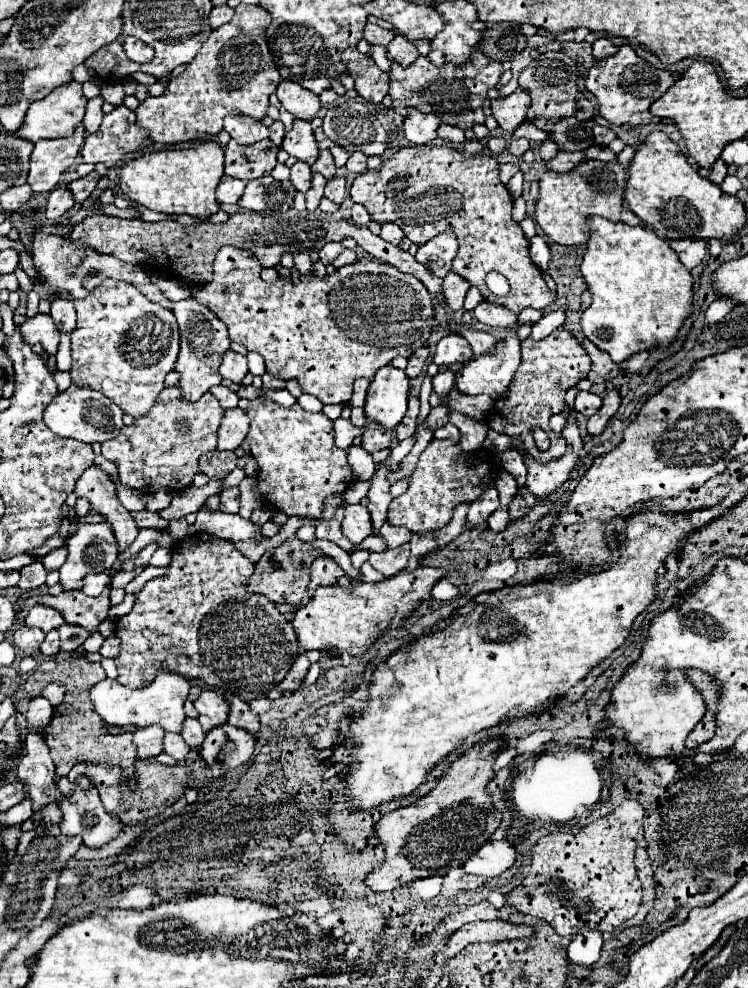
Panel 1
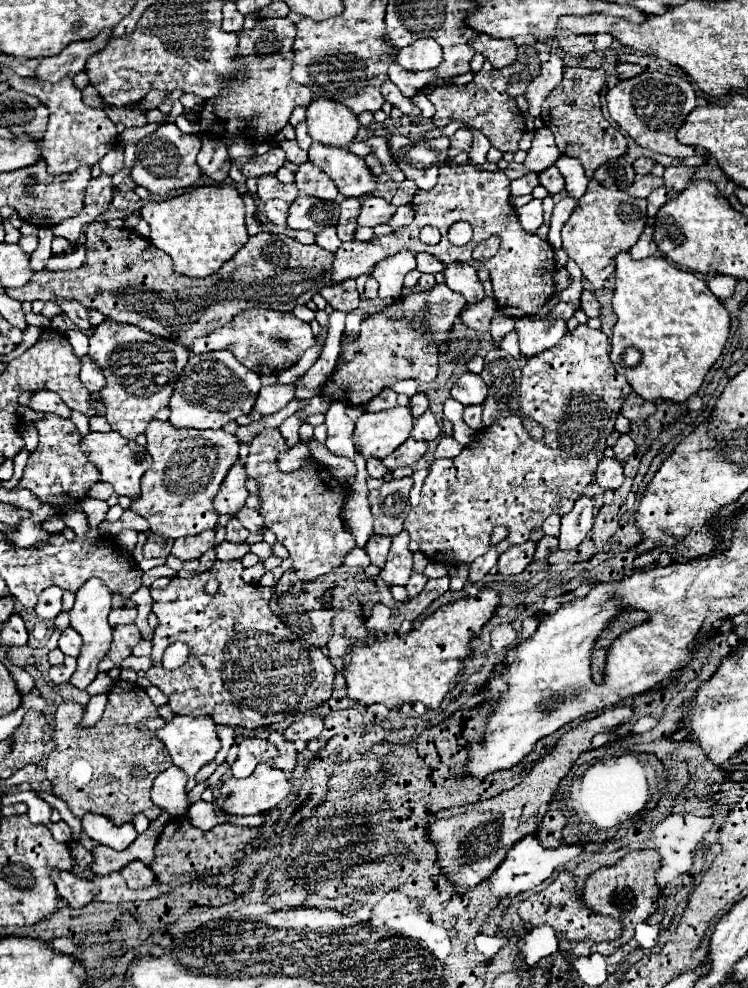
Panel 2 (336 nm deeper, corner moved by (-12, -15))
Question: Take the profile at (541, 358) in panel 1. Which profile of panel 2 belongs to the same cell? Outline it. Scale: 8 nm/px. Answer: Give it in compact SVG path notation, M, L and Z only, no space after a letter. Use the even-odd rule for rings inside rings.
M579 324L573 332L567 332L551 350L545 350L545 352L541 352L541 356L533 356L533 360L527 360L525 366L521 368L521 372L523 372L523 376L521 376L521 386L519 386L519 410L517 410L517 412L511 412L511 414L505 416L505 418L499 418L499 420L497 420L495 424L491 424L489 428L477 432L475 438L473 438L473 442L471 442L467 448L463 448L461 456L455 456L455 458L441 458L441 460L435 460L435 462L431 464L429 474L427 474L427 478L425 478L425 482L423 482L423 488L421 488L421 502L419 502L419 506L411 508L411 512L409 512L407 518L405 518L405 530L407 530L409 536L411 536L411 542L409 542L409 550L411 550L411 552L423 552L429 560L435 560L435 562L441 562L441 564L457 564L457 562L471 564L477 556L481 556L481 554L485 552L485 548L489 548L489 538L491 538L493 528L495 528L495 526L505 526L505 528L509 530L509 534L507 534L505 540L501 540L501 542L497 544L497 552L503 554L509 546L527 542L527 540L529 540L529 532L531 532L535 526L541 526L541 524L547 520L547 516L551 516L551 514L559 514L559 516L567 514L567 512L573 508L573 502L583 494L585 486L591 482L591 478L593 478L593 474L595 474L595 468L597 468L597 462L603 458L603 450L607 448L605 440L607 440L607 436L613 432L613 424L615 424L615 418L617 418L617 414L619 414L619 410L621 410L621 404L625 402L627 394L631 392L631 386L629 386L629 382L625 380L625 376L617 374L613 362L609 360L607 336L605 336L601 330L591 330L589 326ZM523 416L531 418L531 420L535 420L535 422L539 422L539 424L543 426L543 430L545 430L543 440L535 442L535 440L525 432L523 422L521 422Z

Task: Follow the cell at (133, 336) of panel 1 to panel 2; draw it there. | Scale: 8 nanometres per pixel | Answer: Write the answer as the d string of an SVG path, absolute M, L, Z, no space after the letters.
M105 318L99 326L93 328L89 336L89 358L105 374L105 388L99 390L105 420L115 432L125 438L135 438L143 434L147 424L155 414L169 404L175 382L189 360L189 350L173 338L161 338L151 332L145 332L131 324L119 324L111 318Z

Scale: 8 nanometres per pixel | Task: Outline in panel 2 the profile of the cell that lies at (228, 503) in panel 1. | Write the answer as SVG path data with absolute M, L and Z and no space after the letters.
M233 516L231 520L229 520L229 524L227 524L227 540L229 542L235 542L235 544L243 544L245 540L247 540L247 536L249 536L251 532L249 530L245 530L243 528L243 524Z

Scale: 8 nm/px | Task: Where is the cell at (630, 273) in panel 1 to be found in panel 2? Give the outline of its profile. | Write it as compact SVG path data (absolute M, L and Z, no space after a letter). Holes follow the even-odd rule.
M621 252L615 258L615 294L613 310L617 314L617 324L613 326L611 336L611 362L615 370L623 374L631 388L645 400L673 400L685 402L695 394L713 362L721 356L721 350L729 336L729 314L725 306L711 294L705 280L695 272L679 270L663 256L649 256L643 260L633 260L629 252ZM633 346L641 352L641 362L637 366L625 366L625 350Z

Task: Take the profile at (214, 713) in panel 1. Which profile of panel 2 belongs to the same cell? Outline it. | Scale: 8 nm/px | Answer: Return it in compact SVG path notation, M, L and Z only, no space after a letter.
M243 738L239 742L239 754L237 760L231 764L231 774L235 778L249 776L257 764L271 762L271 758L277 756L275 746L269 740L263 738Z

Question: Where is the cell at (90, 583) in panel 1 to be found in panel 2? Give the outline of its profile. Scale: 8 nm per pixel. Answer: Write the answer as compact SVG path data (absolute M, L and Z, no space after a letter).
M113 608L109 612L109 624L111 626L119 626L119 624L133 624L137 618L137 608Z

